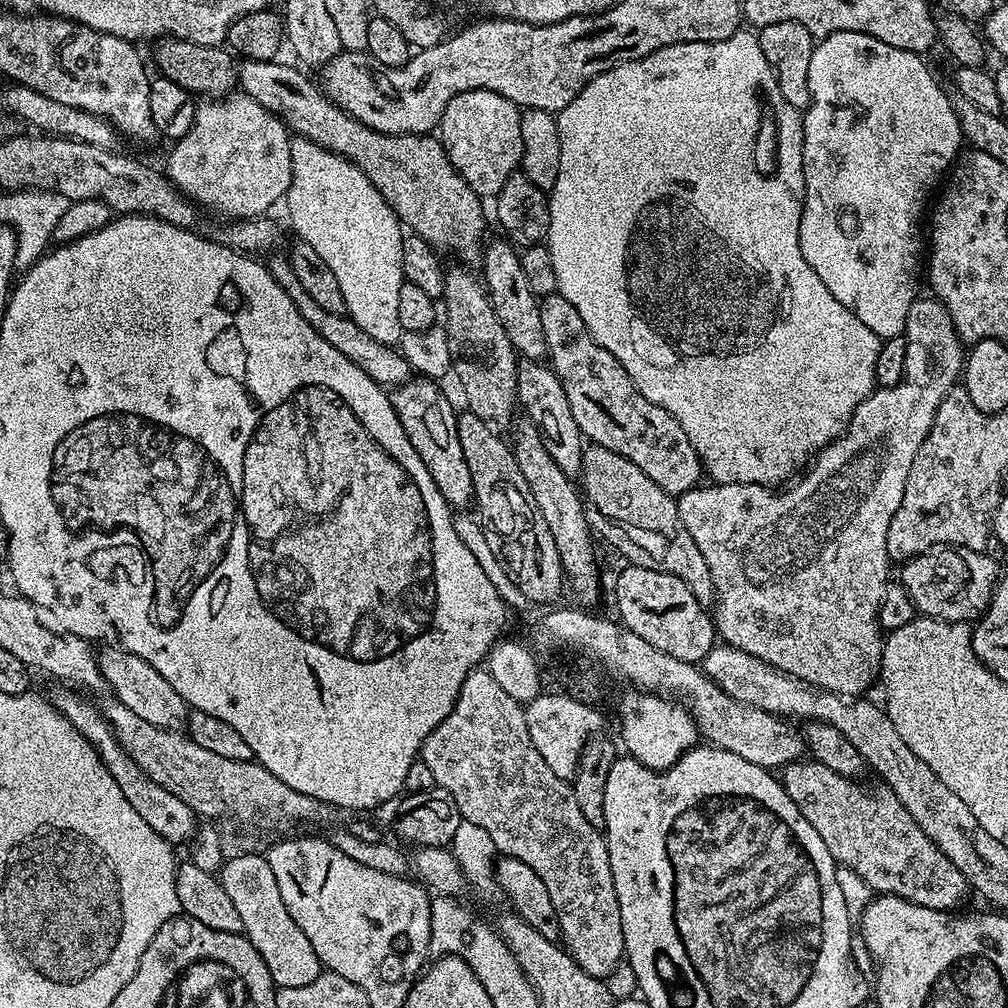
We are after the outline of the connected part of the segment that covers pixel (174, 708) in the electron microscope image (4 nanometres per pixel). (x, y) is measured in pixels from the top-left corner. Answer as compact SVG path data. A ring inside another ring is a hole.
M119 646L113 648L99 649L98 659L100 662L100 673L104 676L105 685L110 689L111 695L122 702L122 706L127 706L129 710L134 710L138 718L143 718L145 722L151 722L152 725L159 728L171 728L180 730L187 725L188 713L190 711L188 703L154 670L150 662L146 662L141 656L135 656L124 651Z

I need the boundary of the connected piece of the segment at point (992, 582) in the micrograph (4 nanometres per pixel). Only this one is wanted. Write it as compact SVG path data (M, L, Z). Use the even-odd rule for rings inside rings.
M936 544L903 561L901 568L904 569L898 580L906 594L910 594L919 615L933 616L935 620L975 622L983 616L996 595L996 585L1002 576L999 566L988 555L987 551L975 552L950 544Z

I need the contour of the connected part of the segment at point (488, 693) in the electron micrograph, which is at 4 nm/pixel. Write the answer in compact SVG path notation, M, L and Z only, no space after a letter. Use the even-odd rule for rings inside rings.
M487 670L472 672L462 682L460 696L456 700L456 705L450 710L448 717L428 735L426 742L421 746L419 759L424 760L426 766L430 766L430 774L434 774L436 787L445 788L454 798L454 802L458 802L461 820L469 820L474 822L474 826L482 826L482 830L486 830L486 834L490 834L497 853L518 858L518 862L526 862L526 866L530 866L530 870L534 870L534 874L538 874L538 878L542 878L542 882L546 882L546 890L550 893L550 902L554 902L554 914L558 918L560 940L563 947L574 958L574 962L578 962L578 966L582 970L586 970L586 974L608 978L608 975L619 964L622 964L626 956L620 907L614 890L614 878L610 870L608 842L602 835L601 829L590 826L590 822L586 822L582 809L578 807L578 802L574 798L571 783L558 778L558 774L553 774L550 771L550 766L546 766L546 761L542 759L542 754L538 754L538 750L534 750L534 742L530 742L530 730L526 730L526 714L522 705L514 702L514 698L510 698L510 694L506 694L506 690L502 690L502 686L498 686L498 682L494 682L494 678Z

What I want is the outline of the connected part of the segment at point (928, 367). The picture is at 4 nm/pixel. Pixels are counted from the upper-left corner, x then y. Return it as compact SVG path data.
M918 298L913 302L910 306L910 314L906 318L903 335L907 336L908 345L906 346L904 377L894 386L877 387L873 390L856 407L851 418L846 421L844 434L820 449L799 479L789 483L783 490L773 490L763 484L712 482L709 483L709 488L704 488L705 486L691 488L688 492L683 492L676 500L678 510L682 514L682 522L686 522L686 530L690 530L698 550L702 550L702 558L706 558L706 566L710 566L710 578L714 578L714 590L716 591L714 623L719 639L732 648L744 650L746 654L760 658L762 662L766 662L779 672L806 682L812 688L820 688L823 692L833 692L839 696L863 697L867 693L864 691L871 686L872 679L878 674L881 675L880 659L884 653L885 637L882 635L878 622L878 606L882 602L882 594L886 591L886 586L890 583L890 576L888 576L890 561L886 550L886 534L890 534L890 518L894 518L898 506L902 506L902 494L906 490L906 478L910 474L910 466L914 466L914 454L918 454L918 446L922 446L926 434L930 432L934 414L942 398L946 398L950 389L957 387L964 371L966 348L956 333L950 314L940 305L939 300L927 299Z

